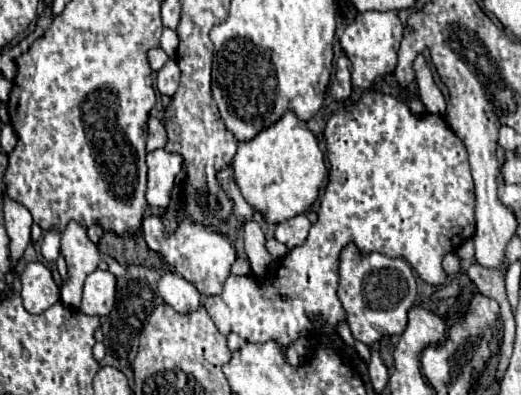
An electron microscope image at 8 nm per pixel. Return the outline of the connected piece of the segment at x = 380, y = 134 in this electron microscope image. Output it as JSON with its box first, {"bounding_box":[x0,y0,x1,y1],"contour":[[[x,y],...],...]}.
{"bounding_box":[205,89,475,351],"contour":[[[369,89],[353,105],[339,107],[331,113],[325,127],[325,139],[329,183],[321,199],[319,221],[311,227],[307,241],[301,247],[291,249],[277,263],[277,267],[267,273],[267,277],[255,279],[247,275],[229,275],[223,293],[205,299],[205,307],[223,335],[235,331],[251,343],[265,343],[273,339],[283,351],[287,351],[287,347],[299,337],[315,333],[313,321],[323,321],[323,327],[319,327],[321,333],[337,335],[337,325],[345,321],[345,309],[337,299],[339,253],[345,245],[355,243],[363,255],[375,251],[387,257],[401,257],[425,283],[437,287],[447,279],[447,273],[441,267],[443,257],[457,251],[463,241],[473,237],[475,193],[467,163],[467,149],[443,115],[413,115],[401,99],[379,89]]]}

